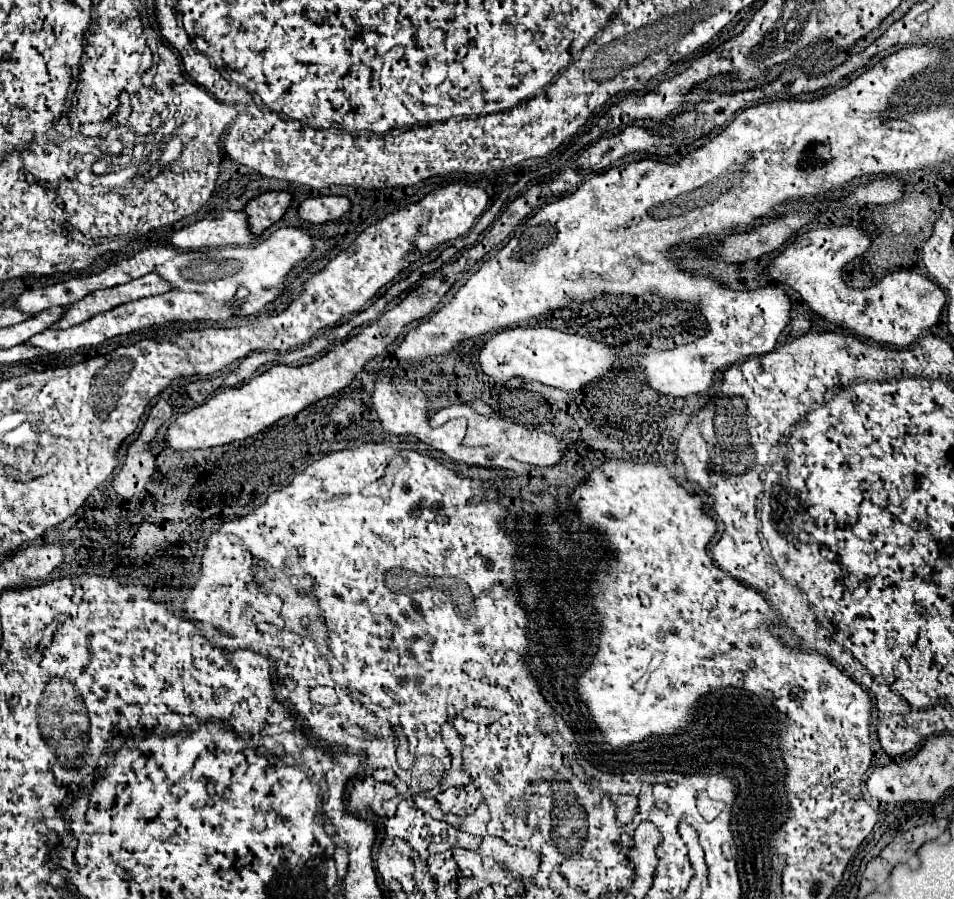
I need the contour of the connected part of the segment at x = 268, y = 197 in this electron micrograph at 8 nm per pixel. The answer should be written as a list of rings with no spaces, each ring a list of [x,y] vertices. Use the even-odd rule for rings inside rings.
[[[268,192],[254,198],[246,206],[246,214],[250,218],[250,230],[256,236],[260,236],[262,230],[270,228],[274,222],[278,222],[286,214],[290,204],[292,204],[290,192]]]

